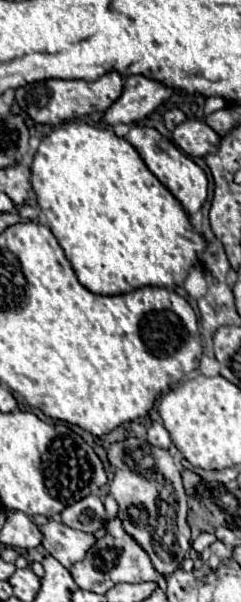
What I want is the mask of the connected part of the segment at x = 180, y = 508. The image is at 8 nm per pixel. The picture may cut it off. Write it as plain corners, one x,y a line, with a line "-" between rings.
135,437
113,443
109,447
109,463
115,469
111,495
119,503
119,519
123,529
143,547
161,575
171,575
185,559
179,539
189,537
187,541
191,541
191,529
185,521
187,495
181,483
179,467
165,449
151,447
151,443

